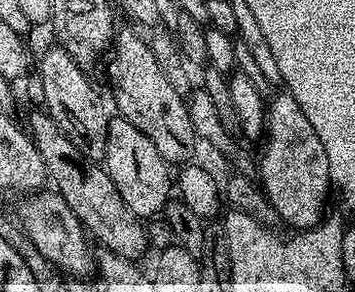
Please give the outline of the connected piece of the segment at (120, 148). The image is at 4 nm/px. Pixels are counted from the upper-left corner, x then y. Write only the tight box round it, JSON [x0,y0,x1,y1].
[103,117,171,221]

